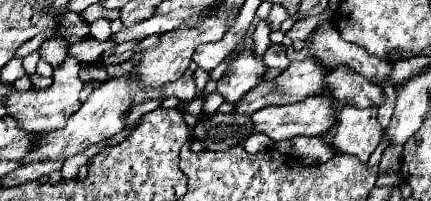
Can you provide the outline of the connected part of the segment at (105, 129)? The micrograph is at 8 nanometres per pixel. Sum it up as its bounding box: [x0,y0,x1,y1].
[22,76,132,162]

